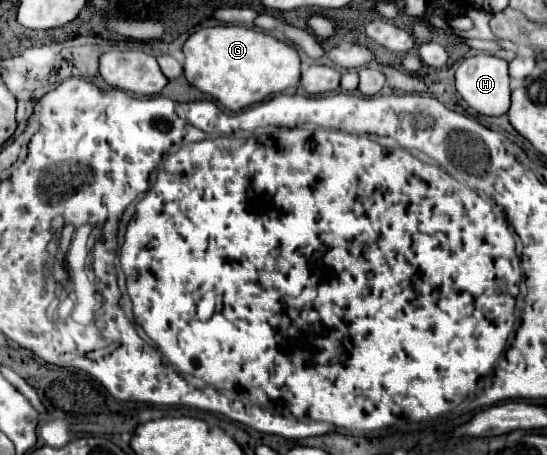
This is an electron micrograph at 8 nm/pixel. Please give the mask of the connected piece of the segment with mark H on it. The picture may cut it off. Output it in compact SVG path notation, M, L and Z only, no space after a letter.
M478 53L466 57L460 67L456 69L456 89L462 99L480 115L498 117L508 111L510 105L510 77L508 77L508 63L496 55Z

